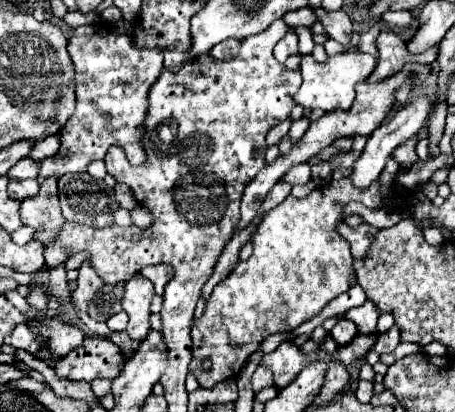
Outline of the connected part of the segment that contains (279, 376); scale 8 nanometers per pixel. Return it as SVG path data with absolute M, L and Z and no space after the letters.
M284 341L278 345L278 349L264 355L262 363L274 371L274 385L286 387L294 381L294 377L300 373L302 367L326 357L330 357L330 353L324 353L324 351L314 351L304 355L294 343Z

